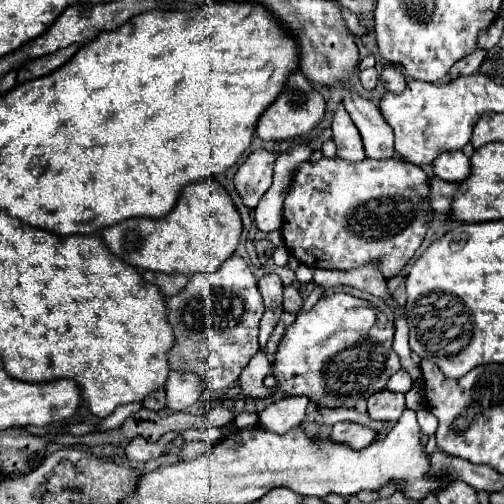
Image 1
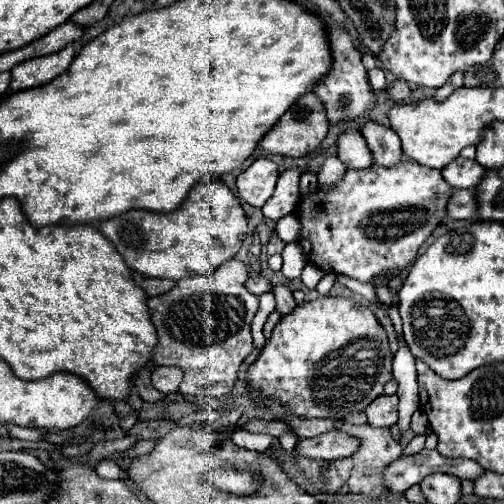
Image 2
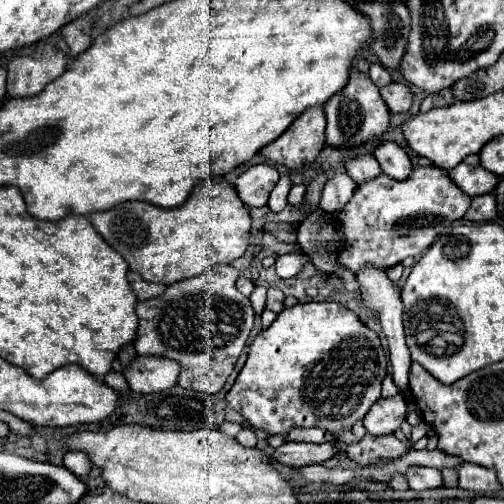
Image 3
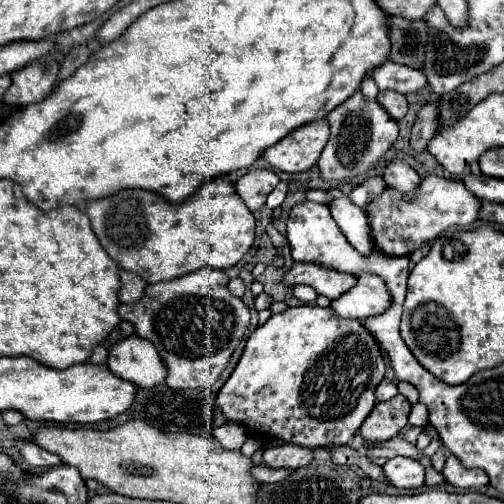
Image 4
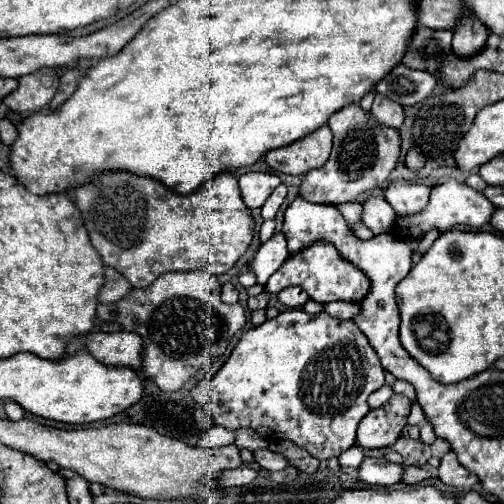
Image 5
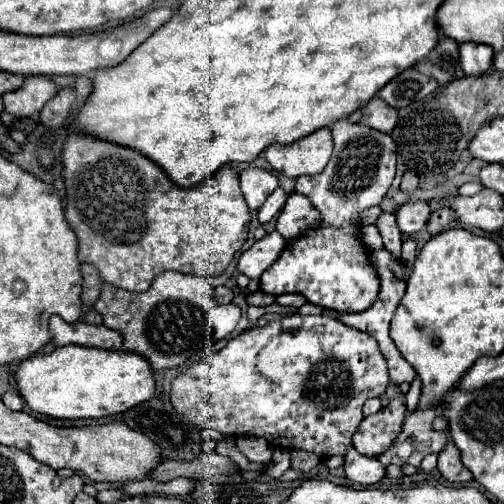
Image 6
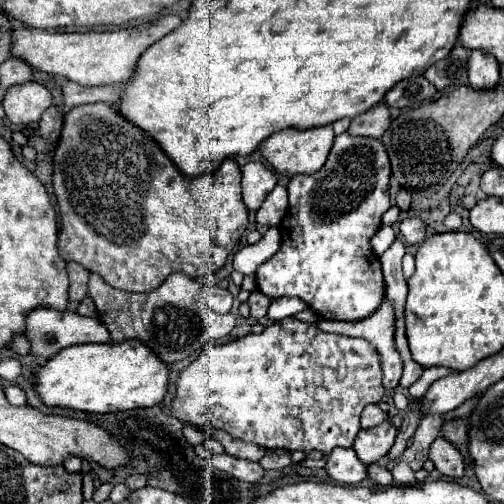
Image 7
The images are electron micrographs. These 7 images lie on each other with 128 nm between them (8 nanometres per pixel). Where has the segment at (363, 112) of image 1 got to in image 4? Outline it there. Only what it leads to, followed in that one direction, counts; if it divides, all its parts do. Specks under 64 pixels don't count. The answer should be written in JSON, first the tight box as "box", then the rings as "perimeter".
{"box":[384,160,420,194],"perimeter":[[[394,160],[394,162],[388,162],[384,168],[384,182],[388,188],[396,192],[416,194],[420,186],[420,176],[406,162]]]}

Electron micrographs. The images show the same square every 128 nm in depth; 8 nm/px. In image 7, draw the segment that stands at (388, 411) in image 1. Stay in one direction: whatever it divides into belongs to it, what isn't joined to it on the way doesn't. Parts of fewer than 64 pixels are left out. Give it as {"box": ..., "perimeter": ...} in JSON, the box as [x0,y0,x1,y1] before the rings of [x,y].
{"box":[354,422,398,464],"perimeter":[[[390,422],[376,428],[362,428],[354,440],[354,452],[364,464],[380,462],[392,448],[396,434],[398,430]]]}

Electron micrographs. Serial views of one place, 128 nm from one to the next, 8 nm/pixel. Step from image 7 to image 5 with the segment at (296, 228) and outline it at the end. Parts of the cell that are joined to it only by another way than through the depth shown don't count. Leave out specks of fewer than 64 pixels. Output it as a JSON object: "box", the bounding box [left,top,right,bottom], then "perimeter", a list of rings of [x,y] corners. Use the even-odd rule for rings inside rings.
{"box":[264,104,400,304],"perimeter":[[[350,104],[332,114],[328,126],[334,134],[334,148],[328,162],[322,168],[310,170],[300,186],[300,196],[320,204],[342,204],[366,198],[374,188],[388,182],[396,160],[400,156],[400,134],[388,126],[372,120],[368,112],[362,112],[360,104]],[[322,240],[314,242],[312,246],[296,252],[296,254],[290,254],[286,258],[286,262],[270,276],[264,290],[270,294],[278,294],[288,286],[300,286],[302,290],[308,292],[310,300],[320,302],[320,304],[328,304],[328,302],[336,302],[336,300],[358,302],[358,300],[364,300],[366,294],[370,292],[368,276],[364,272],[360,272],[360,268],[356,268],[348,260],[344,260],[332,244],[322,242]]]}

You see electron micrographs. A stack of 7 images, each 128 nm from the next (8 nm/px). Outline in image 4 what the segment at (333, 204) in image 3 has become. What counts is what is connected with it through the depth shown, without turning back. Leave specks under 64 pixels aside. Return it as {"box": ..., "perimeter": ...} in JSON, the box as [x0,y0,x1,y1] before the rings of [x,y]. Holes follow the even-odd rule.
{"box":[330,196,390,320],"perimeter":[[[346,196],[336,198],[330,212],[340,230],[344,232],[344,236],[348,238],[348,242],[352,242],[358,252],[368,252],[368,248],[372,248],[374,242],[372,242],[370,222],[360,208],[354,208],[350,198]],[[358,280],[356,288],[332,300],[332,310],[342,318],[364,320],[366,316],[384,312],[388,304],[390,304],[390,296],[382,280]]]}

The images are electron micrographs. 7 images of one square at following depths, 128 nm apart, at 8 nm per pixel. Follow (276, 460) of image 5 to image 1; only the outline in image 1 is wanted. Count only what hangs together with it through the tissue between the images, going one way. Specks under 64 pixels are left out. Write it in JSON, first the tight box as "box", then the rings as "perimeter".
{"box":[330,422,376,450],"perimeter":[[[338,422],[332,426],[330,440],[336,444],[346,444],[348,448],[354,448],[354,450],[362,450],[376,440],[376,432],[372,432],[370,428],[358,426],[358,424]]]}

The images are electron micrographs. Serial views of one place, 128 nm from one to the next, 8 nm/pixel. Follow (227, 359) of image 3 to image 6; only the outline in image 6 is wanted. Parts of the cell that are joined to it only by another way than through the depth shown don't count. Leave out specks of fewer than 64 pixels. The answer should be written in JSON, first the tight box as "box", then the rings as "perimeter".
{"box":[94,272,240,370],"perimeter":[[[162,272],[146,292],[128,292],[102,284],[94,308],[102,314],[104,326],[122,334],[124,350],[146,356],[154,370],[168,370],[188,362],[212,342],[226,338],[240,320],[238,306],[218,306],[214,302],[206,278],[180,272]]]}

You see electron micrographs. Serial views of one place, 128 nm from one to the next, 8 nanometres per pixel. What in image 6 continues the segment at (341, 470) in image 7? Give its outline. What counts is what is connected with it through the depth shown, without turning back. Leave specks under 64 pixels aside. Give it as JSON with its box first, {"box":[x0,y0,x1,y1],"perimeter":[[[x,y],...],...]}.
{"box":[342,448,384,486],"perimeter":[[[354,448],[346,450],[342,470],[350,482],[362,484],[362,486],[378,484],[384,478],[384,466],[378,462],[378,458],[362,456]]]}

